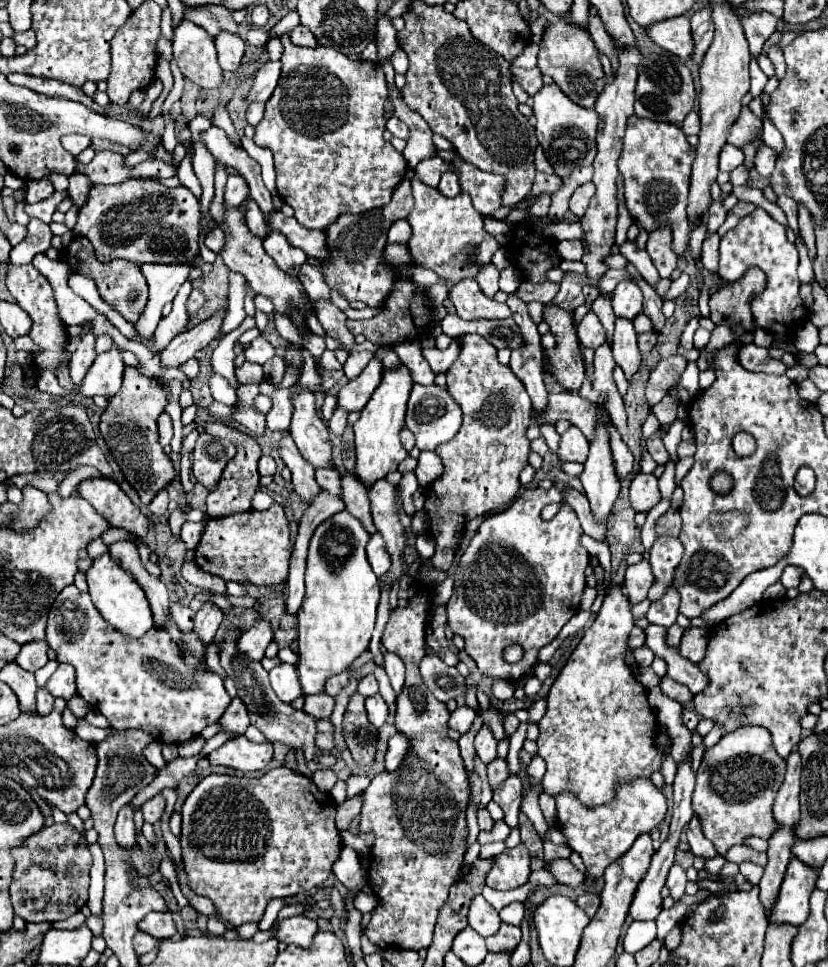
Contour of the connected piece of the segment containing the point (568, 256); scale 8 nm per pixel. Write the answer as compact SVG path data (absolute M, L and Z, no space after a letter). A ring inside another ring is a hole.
M560 241L554 247L564 261L580 261L584 255L582 241Z

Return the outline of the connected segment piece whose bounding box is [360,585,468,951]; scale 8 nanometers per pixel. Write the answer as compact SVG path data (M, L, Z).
M418 585L414 599L406 607L392 611L382 635L384 649L398 655L406 665L406 683L396 701L396 729L410 737L412 749L398 771L382 771L372 779L364 791L360 813L360 831L372 831L376 835L370 851L368 881L382 901L372 911L366 935L378 945L384 941L388 947L410 951L430 947L438 907L446 903L450 885L458 881L468 837L468 779L458 743L448 737L450 711L430 695L418 671L420 661L426 657L426 619L430 605L430 589Z

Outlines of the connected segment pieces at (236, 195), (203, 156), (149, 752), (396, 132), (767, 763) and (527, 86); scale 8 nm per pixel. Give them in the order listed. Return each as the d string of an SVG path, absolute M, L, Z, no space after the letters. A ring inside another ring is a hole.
M228 177L226 193L224 193L224 205L226 205L226 209L238 207L244 201L246 195L248 195L248 187L246 187L244 179L240 179L240 177Z
M194 141L194 157L193 167L201 187L202 197L200 198L201 212L209 212L211 201L214 197L214 174L215 174L215 160L204 145L200 141Z
M152 741L152 743L144 749L144 757L146 757L152 765L156 765L158 769L162 769L162 767L166 765L166 761L162 759L162 753L160 753L160 751L162 751L162 745L160 745L158 741Z
M390 117L386 129L388 129L394 137L398 137L398 139L408 139L408 127L406 127L406 123L404 123L402 119L398 119L398 117Z
M742 727L722 735L722 739L706 749L702 765L696 773L694 813L702 821L706 839L710 839L720 855L732 845L740 845L744 837L756 835L768 839L774 833L772 805L786 773L786 761L776 753L772 735L764 727Z
M510 67L510 69L512 69L512 75L518 77L522 89L524 89L530 97L534 97L534 95L544 87L544 83L542 83L542 73L540 73L538 67L534 67L534 69L518 69L518 67Z

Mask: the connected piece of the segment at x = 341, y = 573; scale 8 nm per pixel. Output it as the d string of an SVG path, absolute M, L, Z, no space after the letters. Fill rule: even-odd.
M346 509L326 519L312 535L310 551L308 551L308 567L306 567L306 595L298 611L298 643L300 643L298 675L306 695L324 693L326 681L332 675L348 671L350 665L368 649L368 643L372 639L380 587L378 587L378 577L374 575L366 559L368 539L370 539L370 533Z

